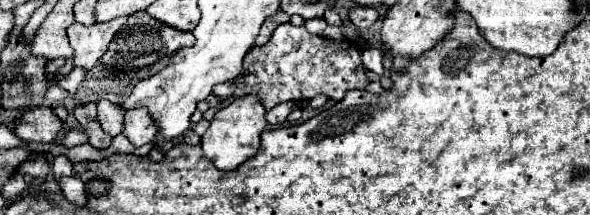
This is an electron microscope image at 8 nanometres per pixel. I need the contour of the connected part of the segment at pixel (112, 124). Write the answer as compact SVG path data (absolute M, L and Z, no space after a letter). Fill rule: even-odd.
M101 100L97 102L97 118L103 126L103 130L111 136L121 134L121 126L123 126L123 112L125 108L119 104L113 104L109 100Z

